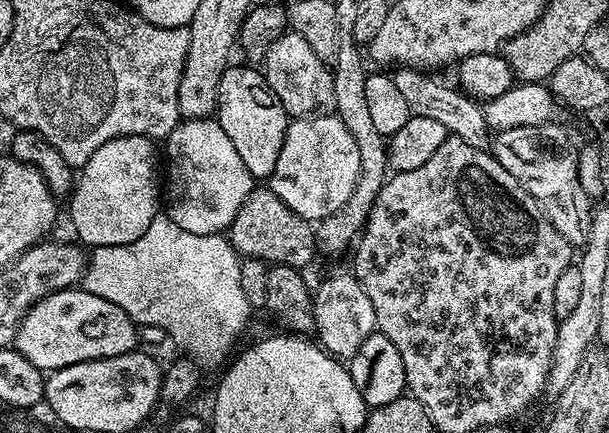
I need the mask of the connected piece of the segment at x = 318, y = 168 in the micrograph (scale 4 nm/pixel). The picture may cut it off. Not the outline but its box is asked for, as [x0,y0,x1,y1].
[268,112,362,222]

